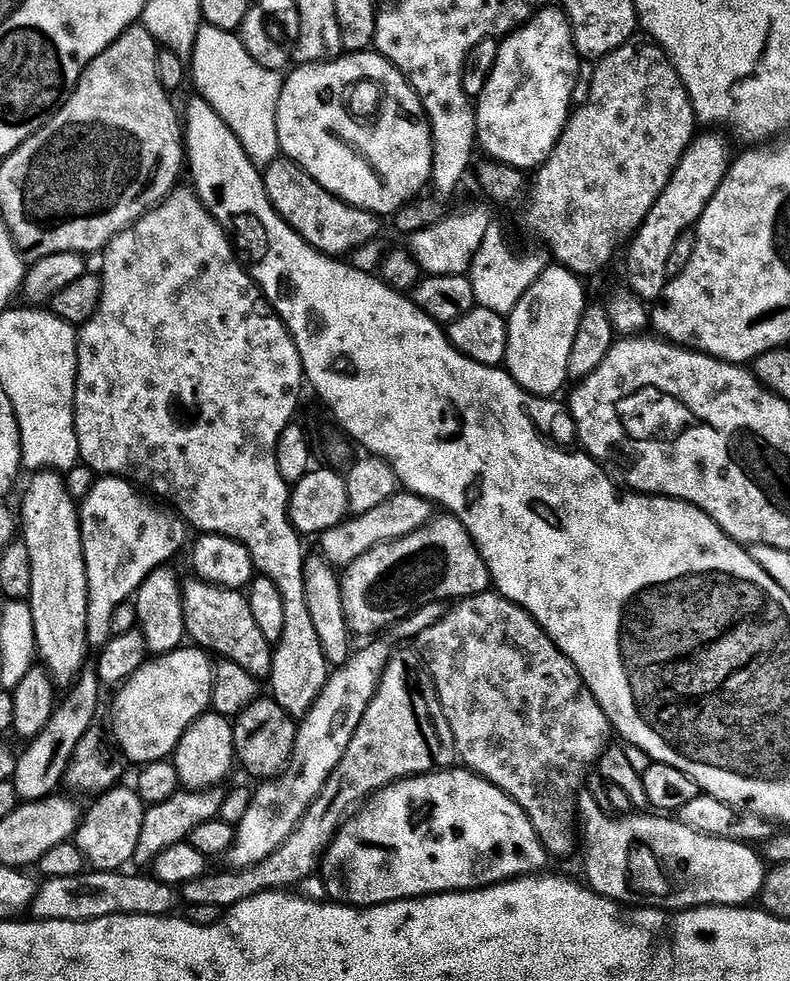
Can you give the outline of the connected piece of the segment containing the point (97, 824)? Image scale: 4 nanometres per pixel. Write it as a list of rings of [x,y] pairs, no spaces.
[[[117,786],[105,793],[76,829],[74,843],[79,846],[85,861],[93,869],[101,872],[119,872],[129,867],[128,863],[136,860],[136,851],[140,846],[146,805],[137,789],[130,786]]]

